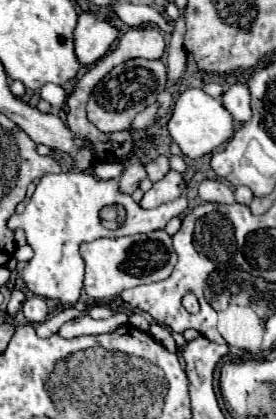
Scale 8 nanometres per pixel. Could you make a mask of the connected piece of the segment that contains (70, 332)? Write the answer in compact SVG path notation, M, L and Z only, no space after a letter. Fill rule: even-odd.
M117 312L107 320L93 320L87 314L65 322L59 328L59 336L61 338L77 338L77 336L85 336L85 334L103 334L103 332L113 332L115 328L127 324L127 314L125 312Z

